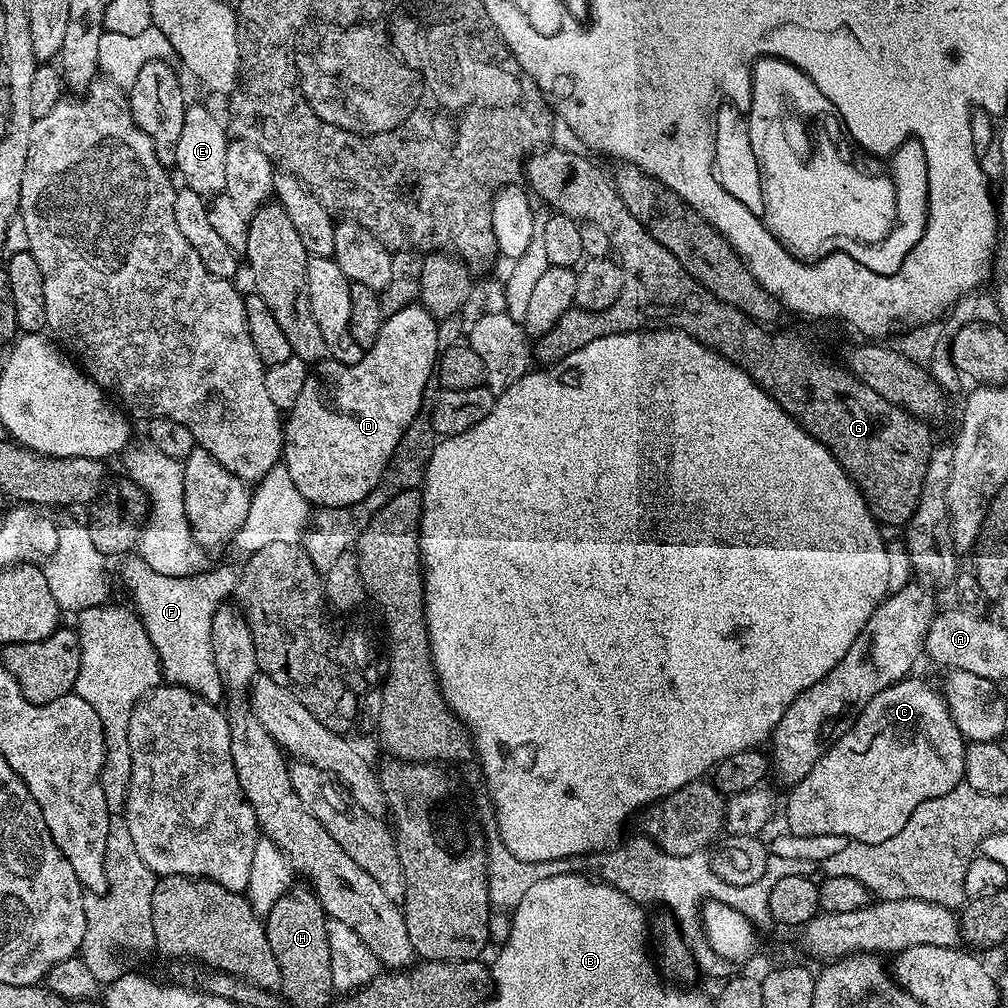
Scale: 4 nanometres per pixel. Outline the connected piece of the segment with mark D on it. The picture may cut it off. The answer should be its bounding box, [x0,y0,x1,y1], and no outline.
[282,306,440,508]

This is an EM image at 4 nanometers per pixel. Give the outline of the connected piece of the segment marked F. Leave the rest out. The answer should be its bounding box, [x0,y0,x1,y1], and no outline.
[122,554,243,705]

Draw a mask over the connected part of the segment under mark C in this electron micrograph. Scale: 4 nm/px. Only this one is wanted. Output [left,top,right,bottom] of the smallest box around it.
[787,679,965,844]

